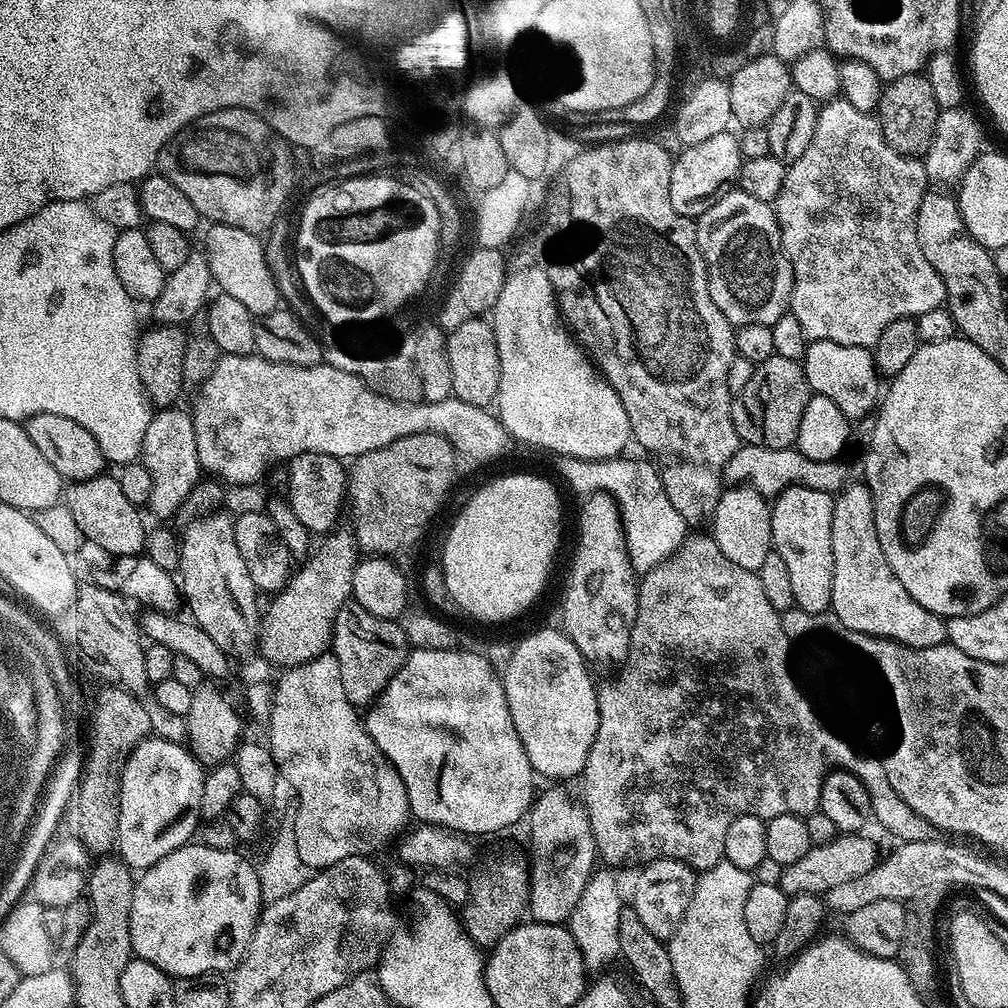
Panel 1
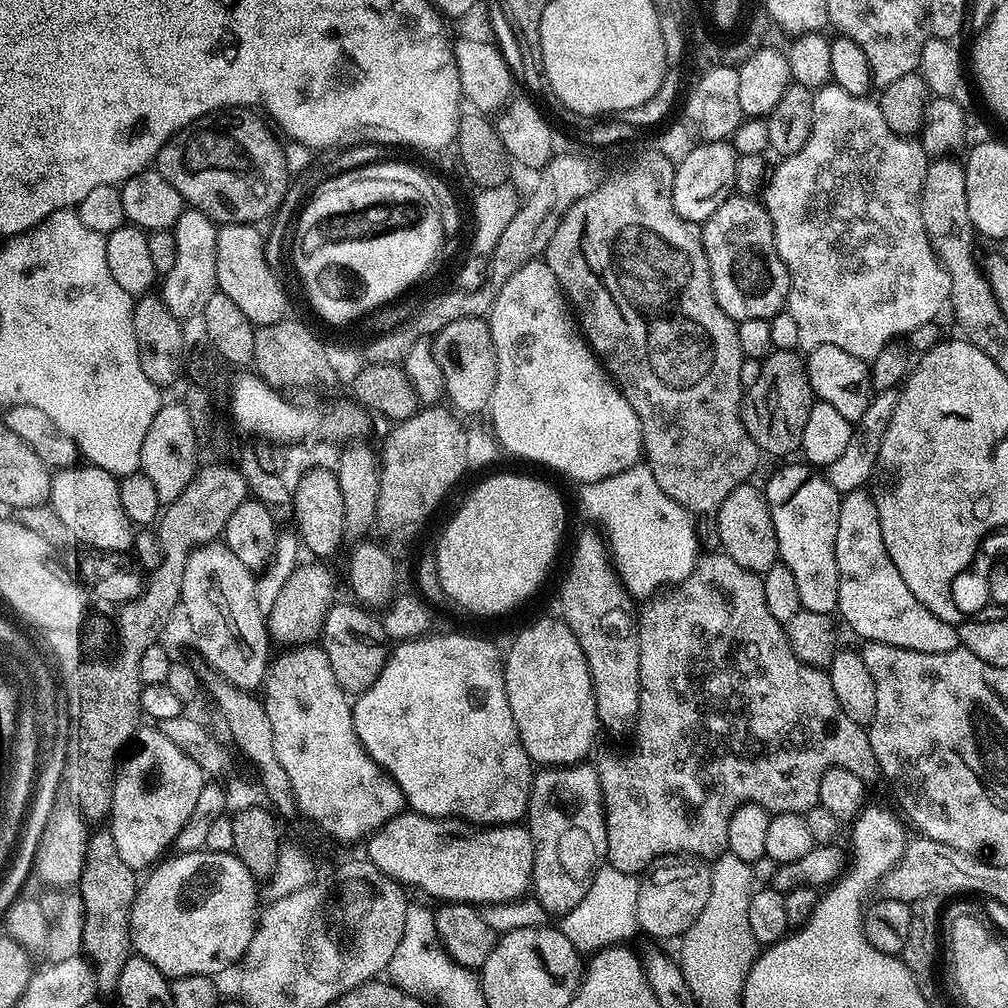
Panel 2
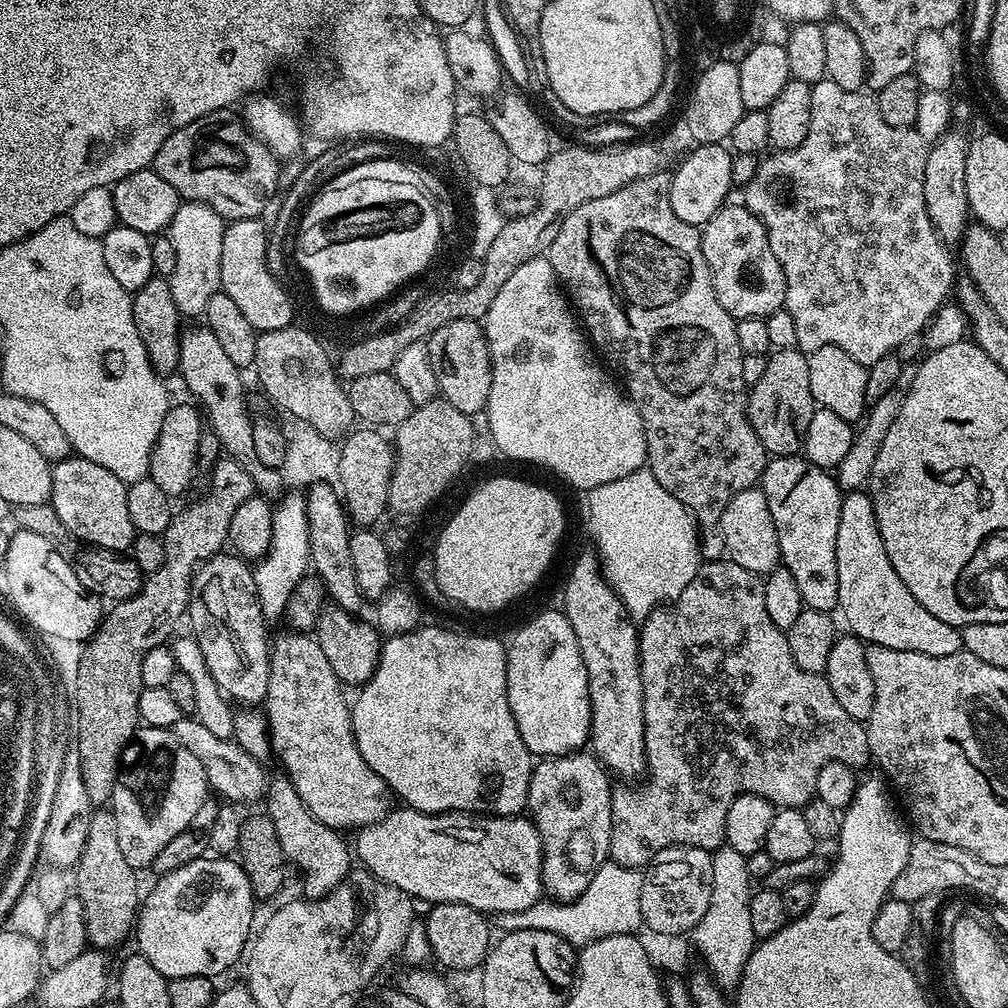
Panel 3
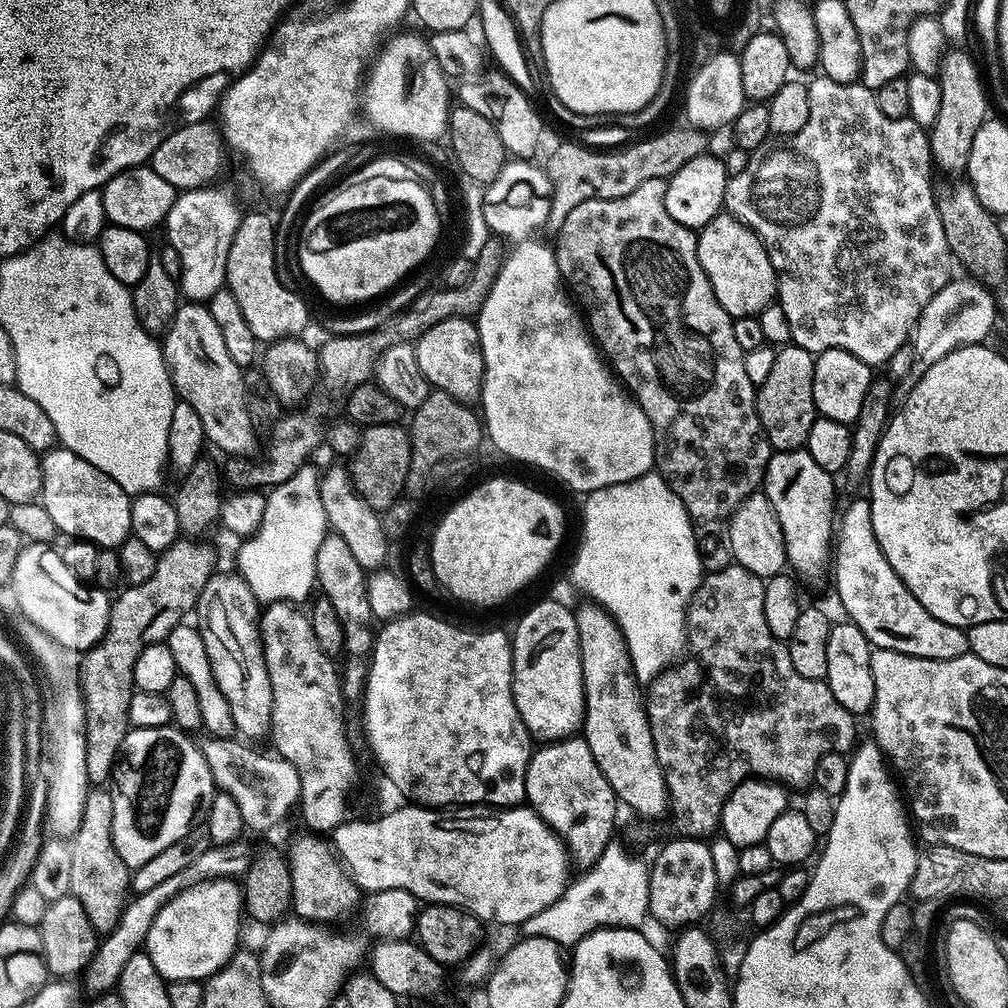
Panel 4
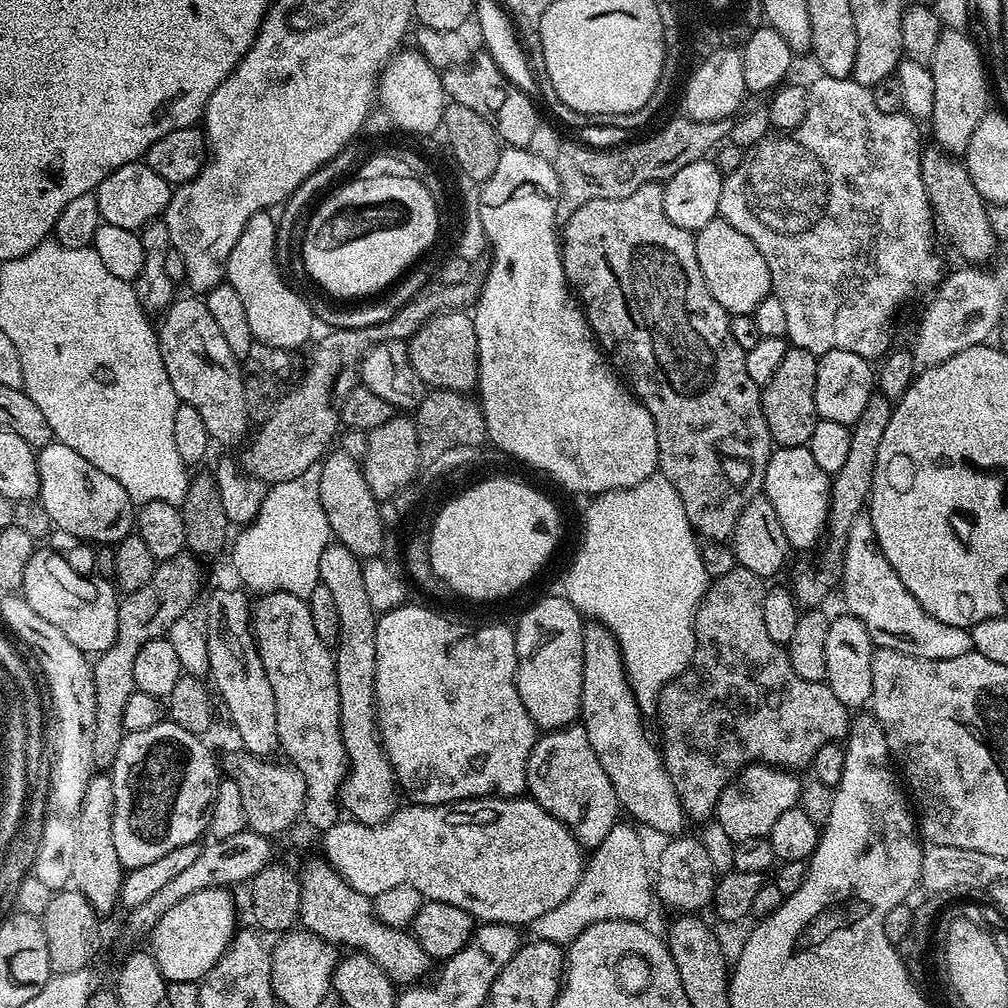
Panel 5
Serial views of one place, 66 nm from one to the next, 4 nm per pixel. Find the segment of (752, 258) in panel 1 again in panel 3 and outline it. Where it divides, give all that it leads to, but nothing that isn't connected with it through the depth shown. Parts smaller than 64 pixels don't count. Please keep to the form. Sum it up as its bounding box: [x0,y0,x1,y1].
[700,203,786,320]

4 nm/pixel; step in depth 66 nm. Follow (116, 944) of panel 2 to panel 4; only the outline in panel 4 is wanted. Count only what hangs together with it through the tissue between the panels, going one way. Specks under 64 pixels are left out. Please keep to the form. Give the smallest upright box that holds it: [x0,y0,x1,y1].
[70,786,130,934]

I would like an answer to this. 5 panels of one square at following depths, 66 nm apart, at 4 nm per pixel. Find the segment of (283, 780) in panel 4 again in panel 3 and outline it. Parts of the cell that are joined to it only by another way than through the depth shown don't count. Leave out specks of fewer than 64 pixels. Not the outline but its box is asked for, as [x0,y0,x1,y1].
[170,715,270,800]

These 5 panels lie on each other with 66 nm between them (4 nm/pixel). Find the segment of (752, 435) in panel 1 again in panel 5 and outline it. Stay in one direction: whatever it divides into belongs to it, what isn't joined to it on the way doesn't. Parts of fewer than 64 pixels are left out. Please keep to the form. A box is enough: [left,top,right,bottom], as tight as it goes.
[760,347,818,448]

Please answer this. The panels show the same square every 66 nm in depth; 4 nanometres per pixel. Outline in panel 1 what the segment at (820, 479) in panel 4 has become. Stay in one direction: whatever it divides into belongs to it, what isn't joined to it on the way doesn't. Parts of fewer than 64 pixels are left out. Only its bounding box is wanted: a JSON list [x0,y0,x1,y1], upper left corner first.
[771,486,834,614]

